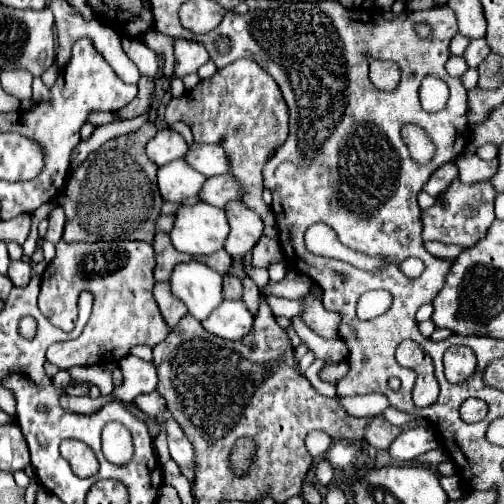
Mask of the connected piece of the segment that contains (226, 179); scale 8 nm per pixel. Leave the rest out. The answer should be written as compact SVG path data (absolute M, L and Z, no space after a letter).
M216 175L204 183L204 191L200 191L200 199L224 209L230 201L242 201L244 189L232 175Z

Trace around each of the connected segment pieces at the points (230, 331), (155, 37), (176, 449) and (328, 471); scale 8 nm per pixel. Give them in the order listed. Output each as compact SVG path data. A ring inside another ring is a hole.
M224 301L202 325L212 335L228 341L238 341L252 331L254 317L246 309L244 301Z
M152 30L141 36L141 41L150 49L161 53L164 59L162 67L164 75L171 79L174 76L174 40L169 36L160 33L157 30Z
M172 417L158 419L168 425L168 445L170 445L170 457L178 463L178 467L190 467L196 469L196 455L192 443L184 437L180 427L176 427L176 421Z
M320 461L316 465L316 477L320 479L320 483L330 483L332 477L334 477L334 471L332 471L332 465L328 461Z

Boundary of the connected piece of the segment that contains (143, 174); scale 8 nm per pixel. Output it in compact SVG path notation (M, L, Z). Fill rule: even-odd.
M148 121L130 135L106 141L102 149L92 151L82 165L70 171L66 197L60 199L60 207L66 213L66 243L120 239L152 243L156 235L156 219L160 217L160 207L164 203L156 183L158 167L146 157L146 143L156 135L156 131L156 125Z

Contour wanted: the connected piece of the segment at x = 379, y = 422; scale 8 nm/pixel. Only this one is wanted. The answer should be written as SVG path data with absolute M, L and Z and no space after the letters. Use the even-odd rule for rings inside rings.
M374 417L372 423L368 425L368 431L366 431L366 441L376 447L376 449L388 449L390 443L402 433L402 429L398 427L392 427L390 423L384 423L384 419L380 417Z

